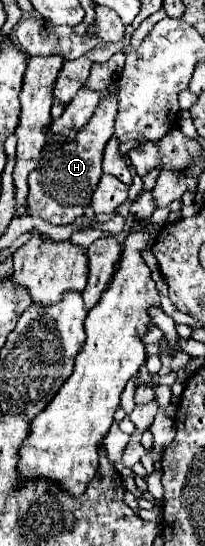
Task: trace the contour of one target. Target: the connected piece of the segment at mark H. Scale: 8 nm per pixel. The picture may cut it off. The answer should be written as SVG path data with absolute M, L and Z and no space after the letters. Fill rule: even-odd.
M112 91L110 95L104 95L92 119L84 129L80 129L80 133L76 133L74 141L70 141L60 151L44 153L40 165L28 177L30 215L40 215L42 219L54 225L68 225L84 213L84 207L90 203L96 183L102 177L102 151L114 133L116 109L118 109L118 93Z

